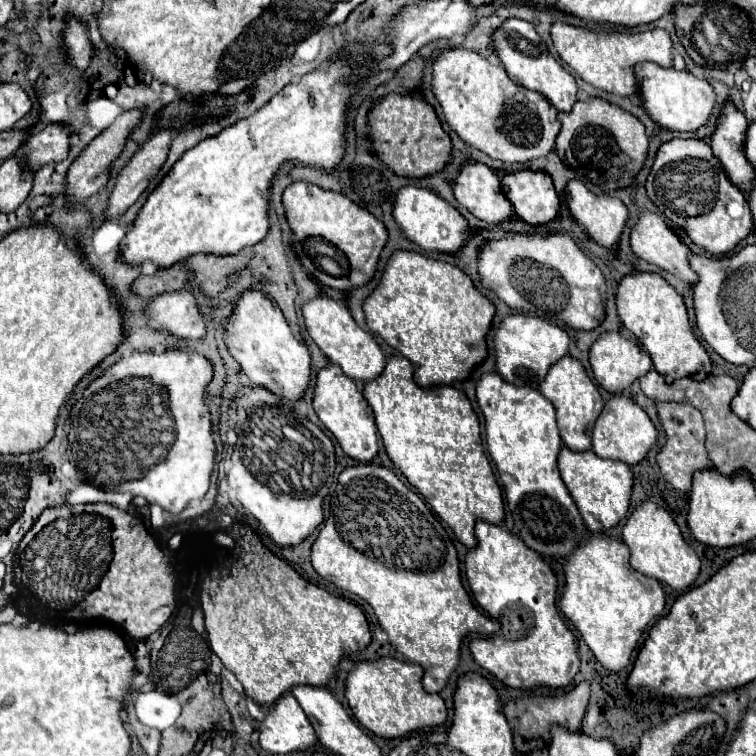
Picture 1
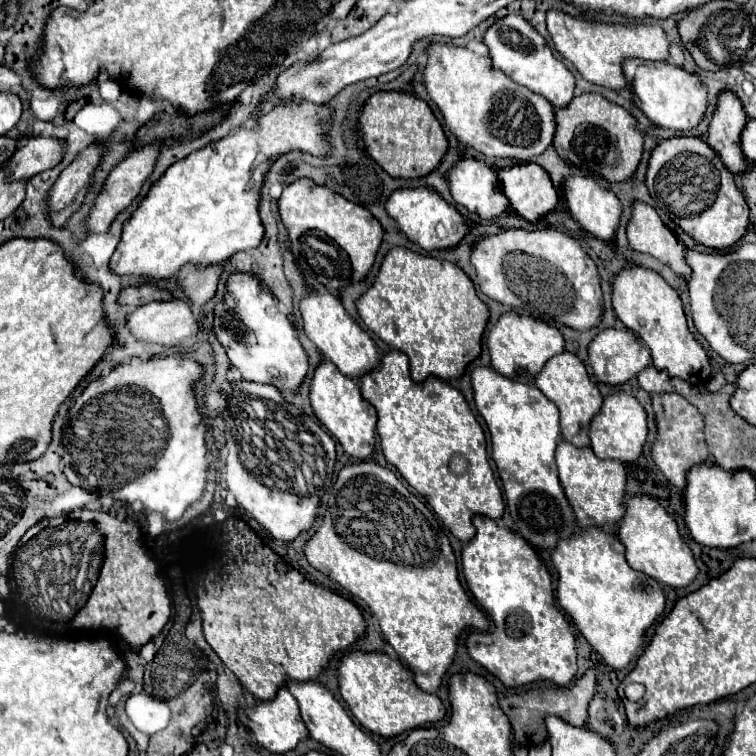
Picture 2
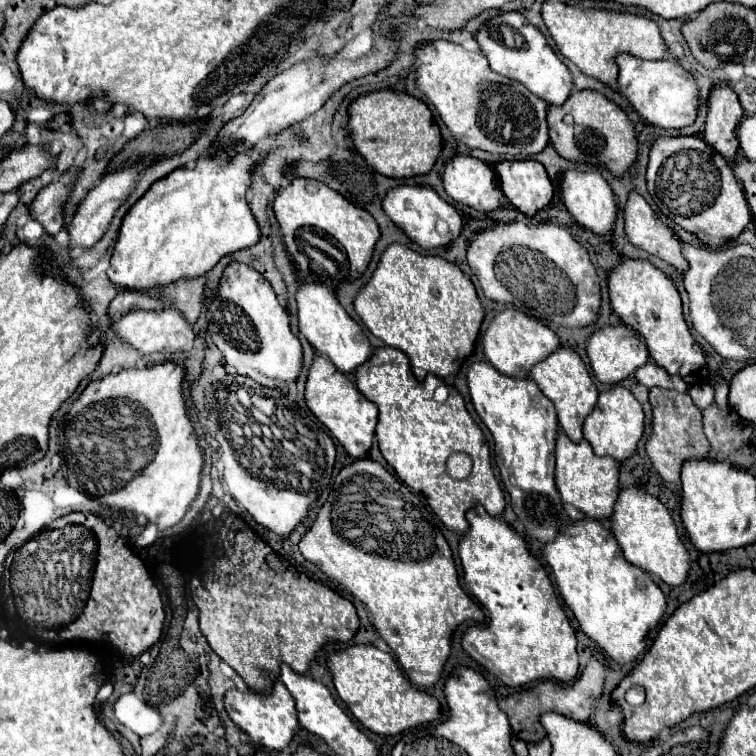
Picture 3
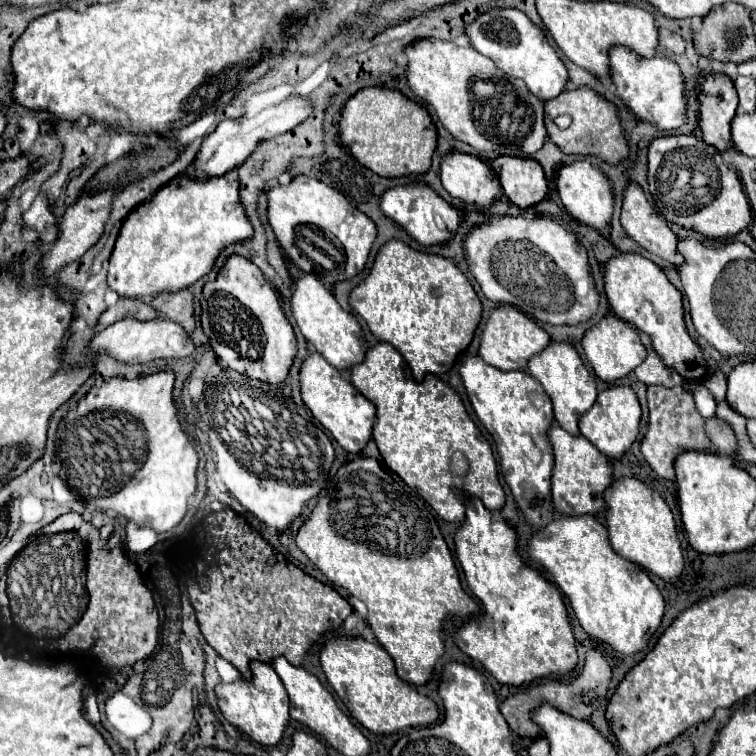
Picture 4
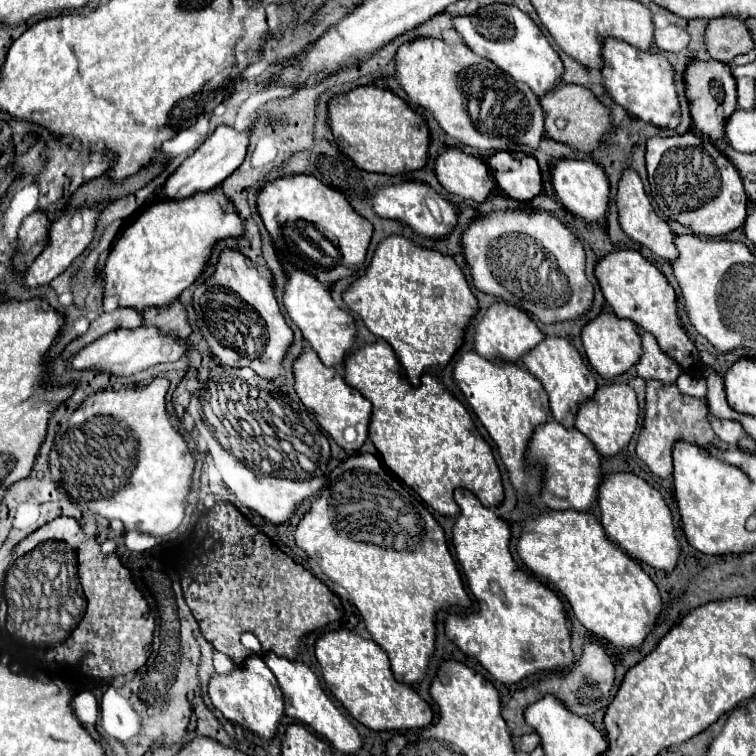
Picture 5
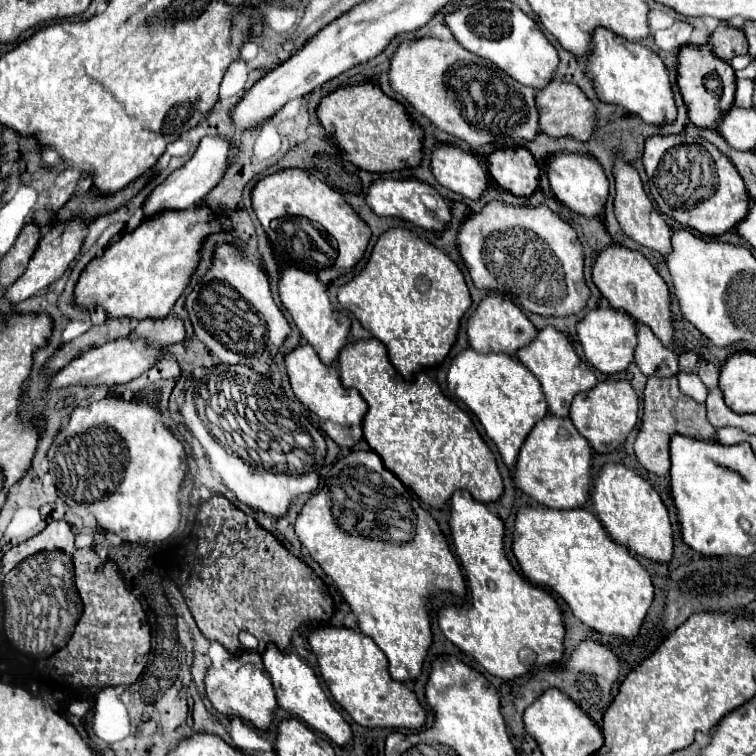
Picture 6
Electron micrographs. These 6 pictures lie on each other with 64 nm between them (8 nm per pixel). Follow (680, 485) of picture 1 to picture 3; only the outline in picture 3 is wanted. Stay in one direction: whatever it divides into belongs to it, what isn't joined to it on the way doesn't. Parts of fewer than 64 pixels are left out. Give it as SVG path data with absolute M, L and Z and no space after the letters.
M652 388L650 390L652 404L652 434L646 442L646 454L656 468L656 472L666 482L680 482L682 462L688 458L706 458L710 452L710 442L702 432L702 412L694 406L688 392Z

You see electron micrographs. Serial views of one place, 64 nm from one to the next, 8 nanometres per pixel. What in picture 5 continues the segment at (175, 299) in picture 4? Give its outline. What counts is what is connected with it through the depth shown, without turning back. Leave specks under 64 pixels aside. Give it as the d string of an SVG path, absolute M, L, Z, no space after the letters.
M176 300L172 304L172 308L168 308L168 310L150 308L148 312L144 312L144 322L142 324L144 326L154 326L160 332L168 332L176 340L184 340L192 332L180 300Z

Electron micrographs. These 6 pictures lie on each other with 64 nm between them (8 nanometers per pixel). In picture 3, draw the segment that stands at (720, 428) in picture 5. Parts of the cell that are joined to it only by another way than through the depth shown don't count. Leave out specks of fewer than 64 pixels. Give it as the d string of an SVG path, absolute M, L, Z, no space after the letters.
M709 384L694 385L689 389L693 402L701 411L710 407L715 401L714 389Z

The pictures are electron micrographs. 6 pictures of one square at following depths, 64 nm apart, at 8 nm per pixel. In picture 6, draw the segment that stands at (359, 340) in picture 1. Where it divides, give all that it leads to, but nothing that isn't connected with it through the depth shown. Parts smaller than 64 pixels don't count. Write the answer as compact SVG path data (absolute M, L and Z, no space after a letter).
M288 266L280 272L278 294L280 294L284 308L290 312L292 320L296 322L302 338L314 348L314 352L320 356L322 362L332 364L338 358L338 352L342 350L342 346L348 342L350 320L330 304L328 294L326 294L326 284L322 284L310 272Z

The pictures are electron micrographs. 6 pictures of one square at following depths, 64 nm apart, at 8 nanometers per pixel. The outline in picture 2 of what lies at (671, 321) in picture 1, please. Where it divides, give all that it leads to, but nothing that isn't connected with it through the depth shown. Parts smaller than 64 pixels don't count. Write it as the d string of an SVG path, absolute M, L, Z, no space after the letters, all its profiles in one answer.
M644 266L620 270L612 282L612 304L622 324L646 342L656 368L666 370L670 376L678 376L692 386L704 386L710 380L708 356L686 326L682 300L658 272Z

